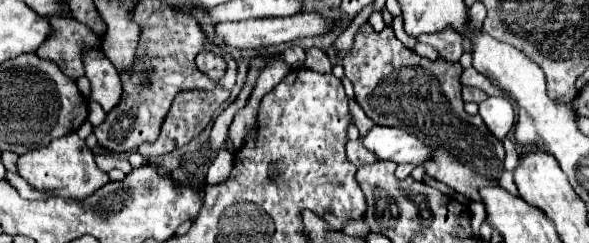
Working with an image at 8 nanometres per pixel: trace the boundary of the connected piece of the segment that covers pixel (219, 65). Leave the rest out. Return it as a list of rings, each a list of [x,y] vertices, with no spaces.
[[[201,51],[197,55],[197,67],[212,81],[219,81],[226,72],[227,61],[213,51]]]

